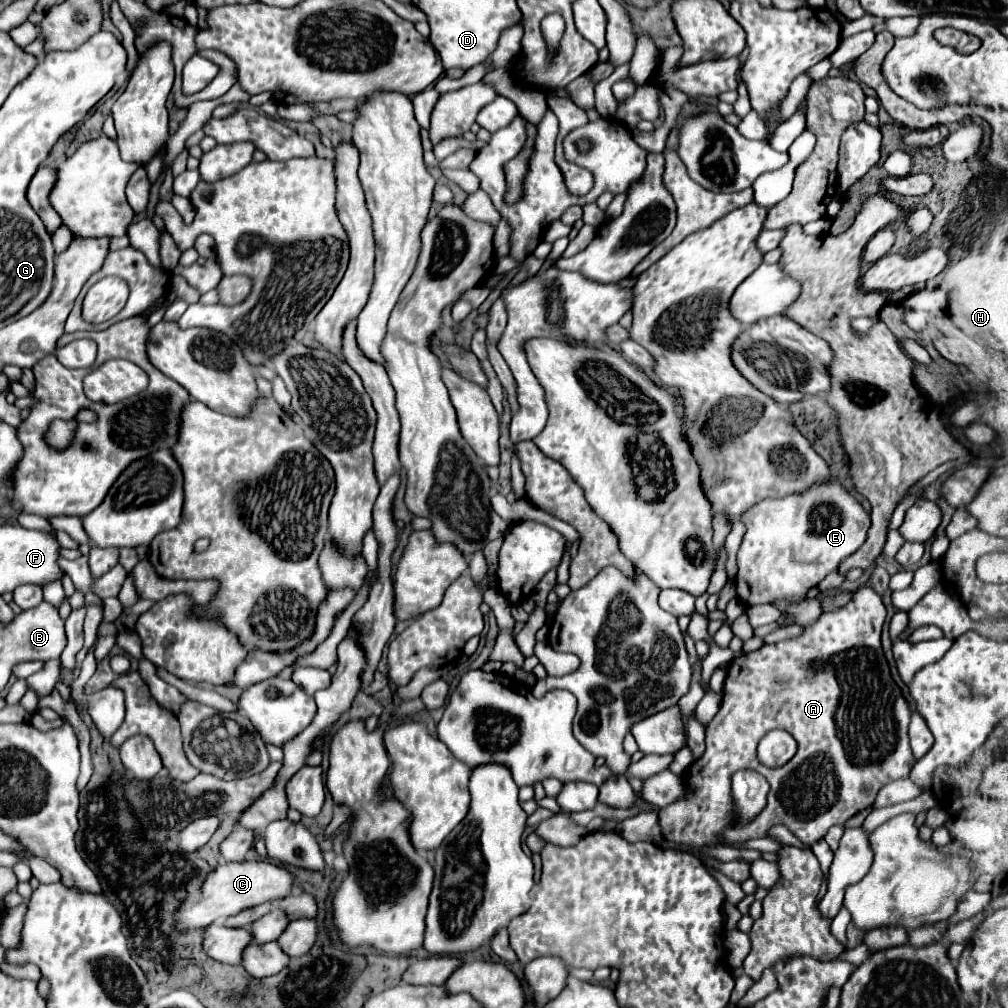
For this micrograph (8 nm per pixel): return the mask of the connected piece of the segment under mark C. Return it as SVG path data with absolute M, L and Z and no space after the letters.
M266 859L256 861L242 861L242 863L220 863L218 871L208 875L202 887L202 901L184 901L182 907L176 911L176 927L180 931L188 931L192 927L208 927L214 921L224 921L244 909L262 905L266 901L278 901L290 895L294 885L294 877L282 865L270 863Z

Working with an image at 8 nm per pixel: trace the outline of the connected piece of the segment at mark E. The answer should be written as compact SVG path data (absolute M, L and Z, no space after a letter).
M836 479L814 483L802 493L762 499L742 513L740 521L746 533L738 549L736 593L746 605L800 599L830 571L838 569L848 555L858 551L870 529L870 515Z

